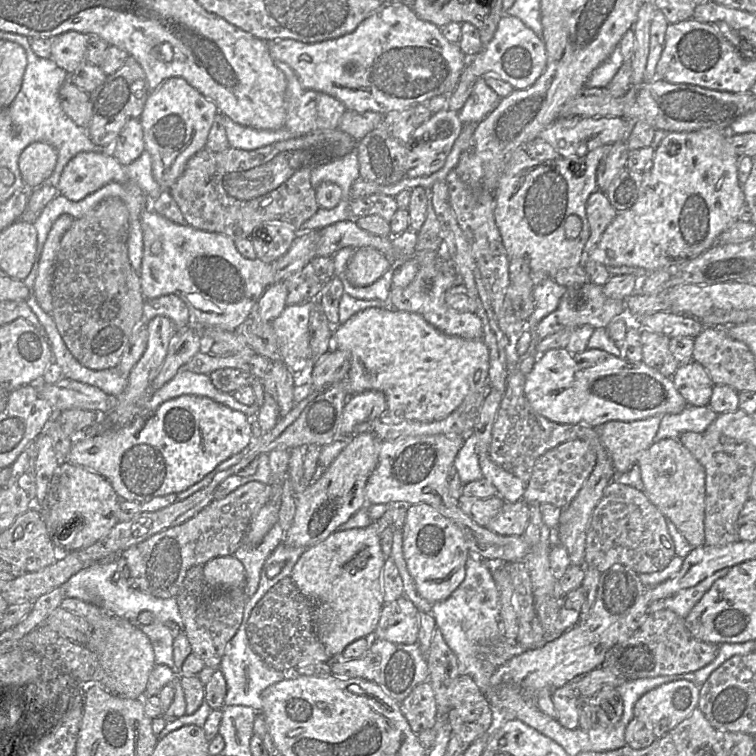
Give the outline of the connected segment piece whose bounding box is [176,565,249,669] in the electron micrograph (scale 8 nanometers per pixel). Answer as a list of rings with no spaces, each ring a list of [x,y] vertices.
[[[202,565],[193,566],[188,570],[176,600],[191,650],[203,660],[206,667],[219,669],[226,645],[242,622],[248,599],[244,587],[209,585],[204,578]]]

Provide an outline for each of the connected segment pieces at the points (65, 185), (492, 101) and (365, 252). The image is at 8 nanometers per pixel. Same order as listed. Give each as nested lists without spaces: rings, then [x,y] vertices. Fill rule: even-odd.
[[[109,150],[80,152],[64,167],[57,185],[58,193],[71,201],[80,201],[110,182],[129,181],[125,167]]]
[[[485,78],[475,83],[473,90],[458,112],[463,124],[482,122],[499,104],[500,97],[486,84]]]
[[[370,247],[355,250],[347,266],[347,278],[355,286],[368,286],[384,274],[390,274],[392,262],[382,253]]]

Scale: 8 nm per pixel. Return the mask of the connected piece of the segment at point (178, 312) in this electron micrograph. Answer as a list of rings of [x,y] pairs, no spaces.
[[[173,294],[145,300],[143,306],[144,322],[147,323],[156,316],[164,316],[170,319],[178,332],[188,326],[196,326],[192,322],[192,317],[185,302]]]

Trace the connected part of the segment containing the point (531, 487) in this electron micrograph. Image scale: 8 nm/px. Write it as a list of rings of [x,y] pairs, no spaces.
[[[575,439],[559,444],[536,460],[523,500],[528,504],[550,503],[564,509],[576,497],[592,473],[596,462],[595,451],[584,440]]]

